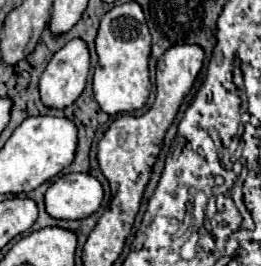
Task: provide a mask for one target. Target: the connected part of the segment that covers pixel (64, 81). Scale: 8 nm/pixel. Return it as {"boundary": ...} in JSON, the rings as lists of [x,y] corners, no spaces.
{"boundary":[[[81,39],[69,41],[49,61],[39,81],[39,95],[45,107],[65,109],[85,89],[89,73],[89,51]]]}

